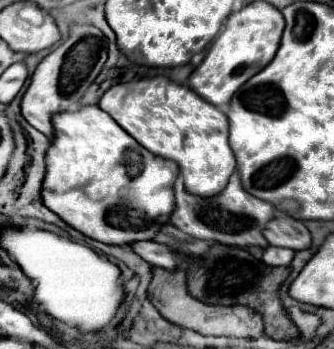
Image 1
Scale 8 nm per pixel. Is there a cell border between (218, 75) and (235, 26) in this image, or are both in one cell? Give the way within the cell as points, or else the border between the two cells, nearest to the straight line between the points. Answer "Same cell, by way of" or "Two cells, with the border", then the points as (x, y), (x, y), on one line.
Same cell, by way of (241, 51)

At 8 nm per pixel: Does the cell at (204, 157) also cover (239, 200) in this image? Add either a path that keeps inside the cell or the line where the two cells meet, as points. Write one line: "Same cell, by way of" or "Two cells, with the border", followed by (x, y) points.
Two cells, with the border (202, 198), (217, 197), (218, 195), (221, 195), (221, 192), (226, 188), (226, 185), (230, 180), (231, 174), (234, 174), (234, 171), (236, 170)

